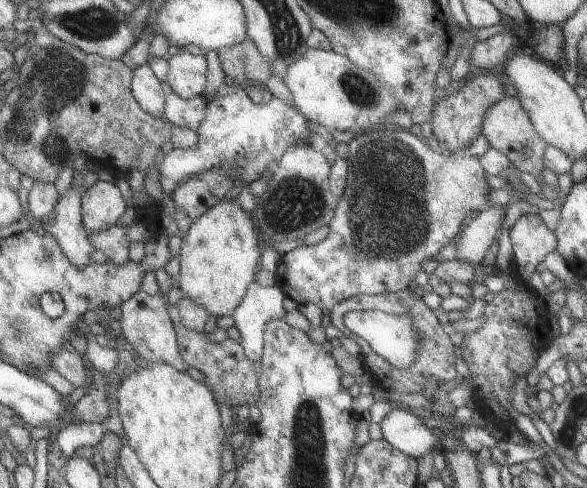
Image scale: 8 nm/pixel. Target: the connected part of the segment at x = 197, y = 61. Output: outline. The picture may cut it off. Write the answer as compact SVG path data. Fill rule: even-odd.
M187 49L177 52L167 62L166 82L174 93L185 99L203 94L207 75L207 60L204 54Z

